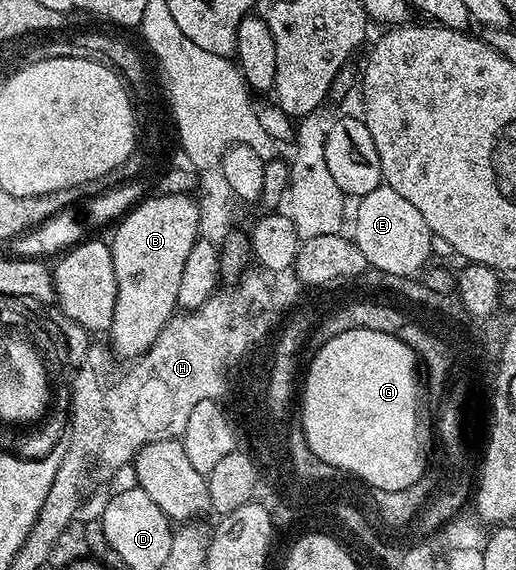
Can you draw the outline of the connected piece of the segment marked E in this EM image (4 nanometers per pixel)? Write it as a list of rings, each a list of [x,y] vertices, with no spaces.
[[[382,184],[358,199],[355,226],[351,238],[365,258],[366,265],[395,277],[414,277],[432,257],[432,232],[426,219],[407,198],[396,193],[393,187]]]

